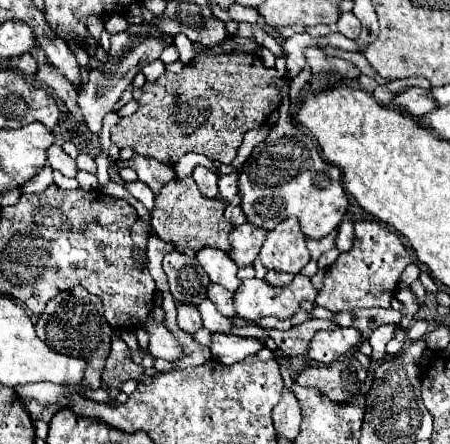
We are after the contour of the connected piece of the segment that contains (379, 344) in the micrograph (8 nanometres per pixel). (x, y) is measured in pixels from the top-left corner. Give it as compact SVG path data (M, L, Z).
M387 324L387 326L379 326L371 332L369 344L373 348L373 360L383 360L385 358L385 346L395 336L397 328L399 328L397 324Z

